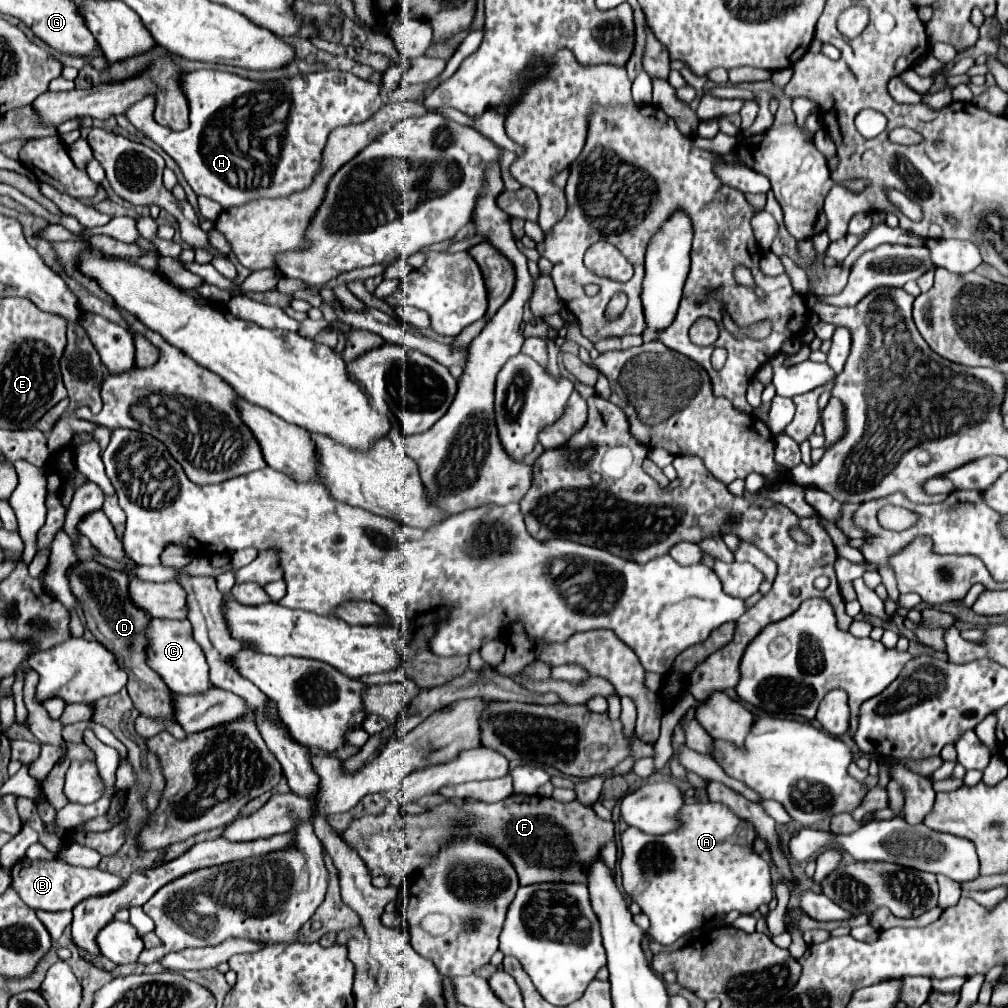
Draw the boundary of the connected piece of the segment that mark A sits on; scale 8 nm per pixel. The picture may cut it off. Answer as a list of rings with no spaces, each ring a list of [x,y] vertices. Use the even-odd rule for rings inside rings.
[[[705,802],[705,804],[685,804],[683,806],[683,828],[675,830],[675,832],[669,832],[669,834],[663,834],[663,836],[651,836],[651,834],[645,834],[645,832],[639,832],[637,828],[627,828],[623,834],[621,834],[621,872],[623,872],[623,888],[627,892],[627,896],[637,902],[641,906],[641,910],[647,914],[651,926],[647,930],[647,936],[653,940],[653,942],[659,942],[663,946],[669,946],[673,944],[675,940],[679,940],[681,936],[701,928],[703,924],[707,924],[711,920],[711,916],[725,916],[727,912],[731,910],[737,910],[741,914],[753,914],[757,912],[757,908],[761,904],[769,904],[769,900],[773,898],[773,882],[771,882],[771,868],[769,864],[753,850],[753,842],[757,840],[757,830],[753,824],[747,824],[745,820],[741,820],[731,808],[727,808],[727,804],[719,804],[719,802]]]

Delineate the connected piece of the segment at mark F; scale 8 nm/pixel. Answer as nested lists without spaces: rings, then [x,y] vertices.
[[[513,794],[499,802],[475,802],[465,800],[465,804],[453,804],[445,802],[441,806],[431,808],[425,814],[377,814],[377,816],[361,816],[359,820],[353,820],[353,824],[347,828],[343,838],[359,852],[363,862],[367,864],[371,876],[387,874],[391,876],[393,886],[401,886],[403,878],[409,876],[415,870],[425,868],[435,860],[435,856],[447,848],[451,842],[463,838],[475,838],[481,840],[493,848],[497,848],[515,868],[519,876],[521,886],[529,884],[541,884],[541,882],[579,882],[587,884],[587,872],[591,864],[595,864],[601,858],[601,850],[607,842],[613,842],[613,822],[601,820],[593,808],[581,804],[581,802],[559,802],[555,798],[545,796],[521,796]]]

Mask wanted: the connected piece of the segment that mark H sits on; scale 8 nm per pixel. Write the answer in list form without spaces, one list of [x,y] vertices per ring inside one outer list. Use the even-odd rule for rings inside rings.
[[[197,70],[181,74],[179,84],[189,102],[189,128],[173,132],[159,126],[153,118],[155,94],[145,94],[139,102],[131,104],[125,116],[139,132],[161,146],[177,162],[197,196],[207,196],[219,202],[225,210],[233,206],[245,206],[259,198],[285,198],[301,192],[303,188],[309,188],[321,170],[323,148],[331,130],[337,126],[365,122],[381,106],[385,106],[381,82],[375,84],[341,70],[299,74],[281,82],[253,82],[231,72]]]

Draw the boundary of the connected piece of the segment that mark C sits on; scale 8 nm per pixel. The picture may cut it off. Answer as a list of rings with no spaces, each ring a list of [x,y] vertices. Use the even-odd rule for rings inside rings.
[[[155,618],[151,622],[151,628],[147,628],[147,636],[151,640],[151,652],[147,652],[151,668],[163,676],[165,684],[175,694],[185,696],[199,696],[213,688],[209,678],[209,664],[199,648],[199,644],[193,640],[191,624],[187,620],[167,620],[167,618]]]

